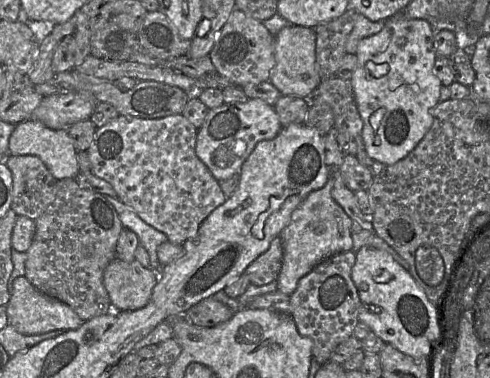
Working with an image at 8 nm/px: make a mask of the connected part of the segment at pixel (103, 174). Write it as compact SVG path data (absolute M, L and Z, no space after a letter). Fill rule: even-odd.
M182 114L157 119L119 115L96 129L94 140L86 150L91 162L91 173L108 182L116 191L118 199L143 221L164 233L168 241L180 245L194 238L201 223L227 199L220 182L196 154L197 132L198 129Z

